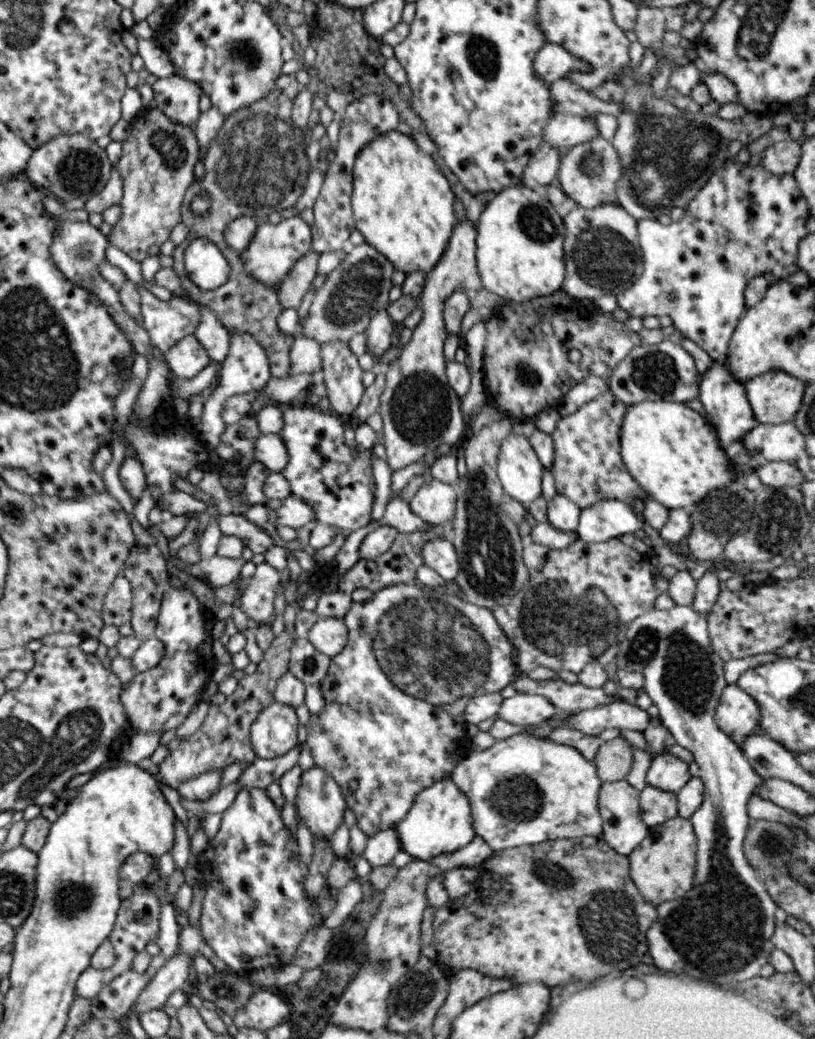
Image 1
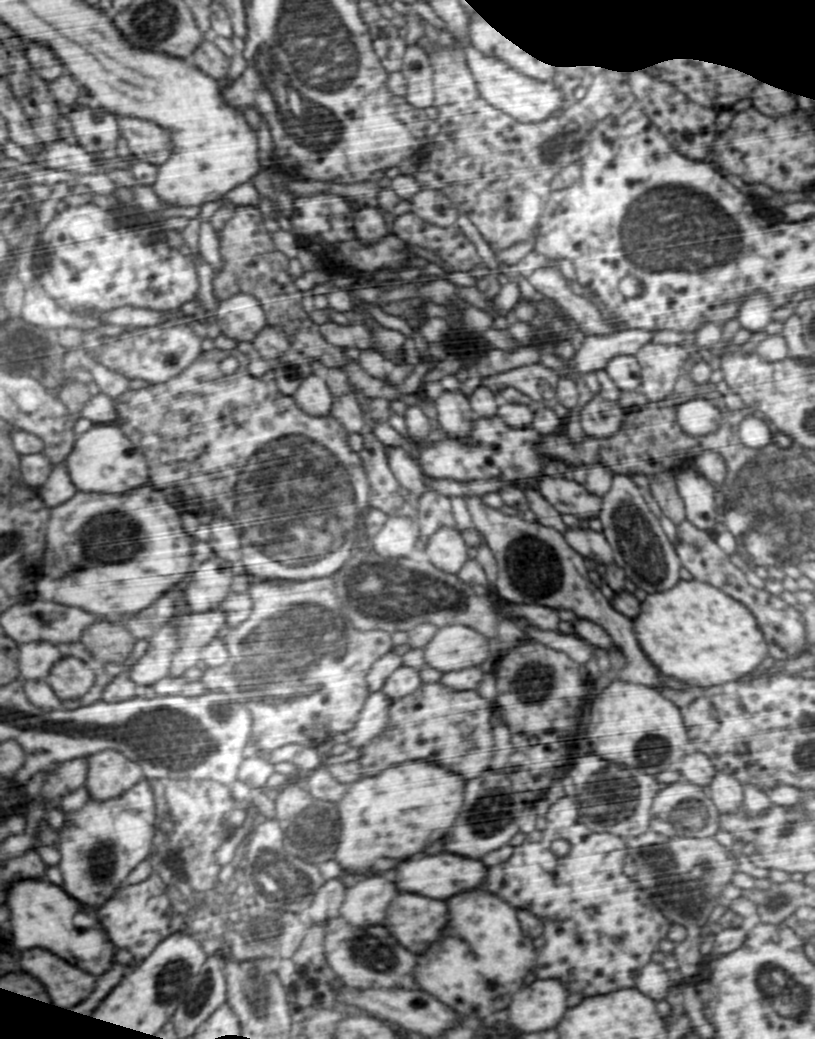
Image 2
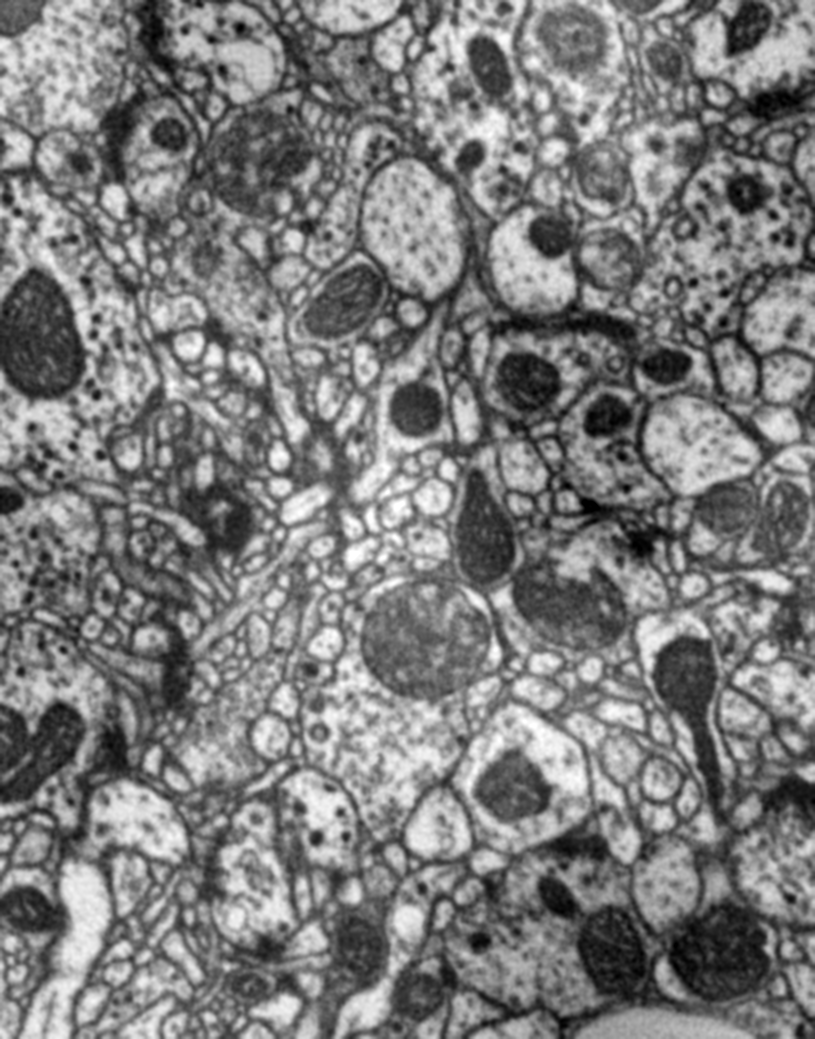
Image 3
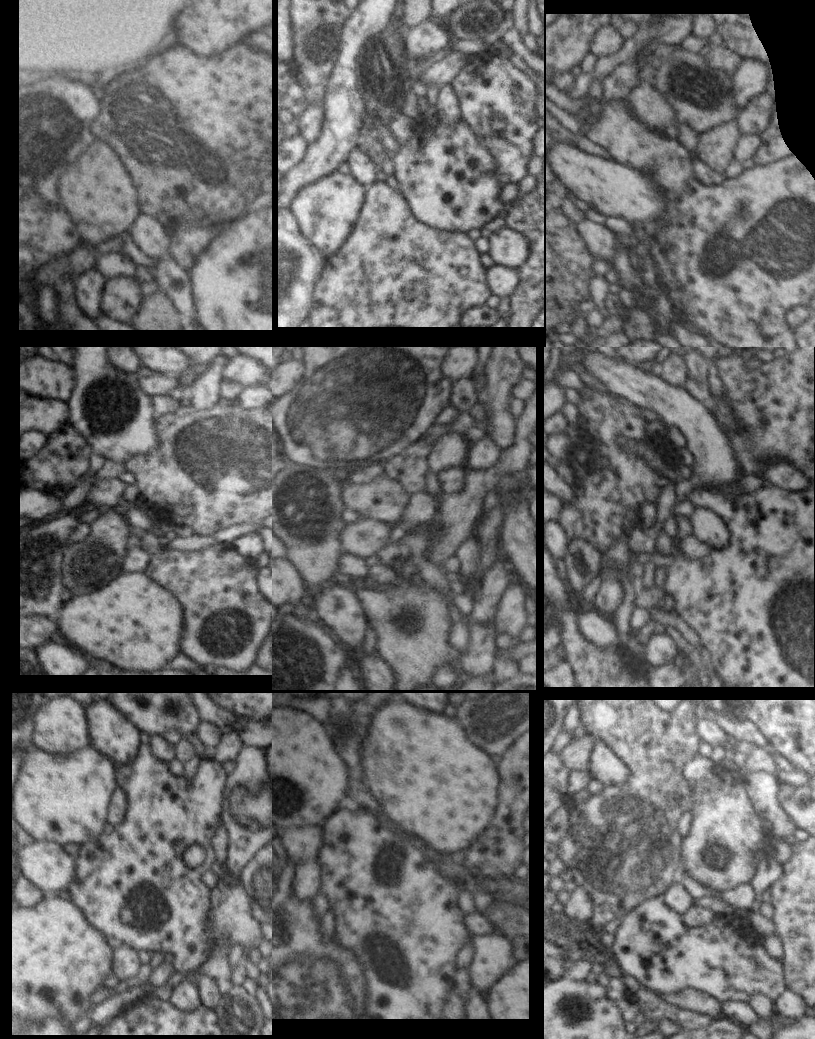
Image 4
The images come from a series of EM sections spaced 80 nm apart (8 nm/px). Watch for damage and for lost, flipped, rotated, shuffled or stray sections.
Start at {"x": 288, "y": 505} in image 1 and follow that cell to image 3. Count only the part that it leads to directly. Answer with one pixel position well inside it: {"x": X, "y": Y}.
{"x": 300, "y": 508}

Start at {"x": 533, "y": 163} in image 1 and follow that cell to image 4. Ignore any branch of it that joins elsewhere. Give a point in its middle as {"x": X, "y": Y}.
{"x": 302, "y": 843}

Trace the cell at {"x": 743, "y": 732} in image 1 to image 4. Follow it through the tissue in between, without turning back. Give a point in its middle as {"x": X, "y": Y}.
{"x": 42, "y": 378}

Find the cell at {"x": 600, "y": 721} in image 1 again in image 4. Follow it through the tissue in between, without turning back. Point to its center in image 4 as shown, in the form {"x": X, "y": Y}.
{"x": 162, "y": 358}

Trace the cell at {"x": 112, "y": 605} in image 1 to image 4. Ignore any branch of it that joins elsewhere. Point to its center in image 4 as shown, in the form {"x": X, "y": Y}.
{"x": 697, "y": 385}

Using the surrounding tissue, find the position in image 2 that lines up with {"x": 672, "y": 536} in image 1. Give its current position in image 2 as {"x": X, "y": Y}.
{"x": 319, "y": 778}

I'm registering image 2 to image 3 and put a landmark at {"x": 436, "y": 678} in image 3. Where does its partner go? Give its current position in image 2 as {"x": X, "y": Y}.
{"x": 250, "y": 500}

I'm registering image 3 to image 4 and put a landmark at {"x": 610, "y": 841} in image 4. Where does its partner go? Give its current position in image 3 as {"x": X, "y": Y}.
{"x": 272, "y": 171}

